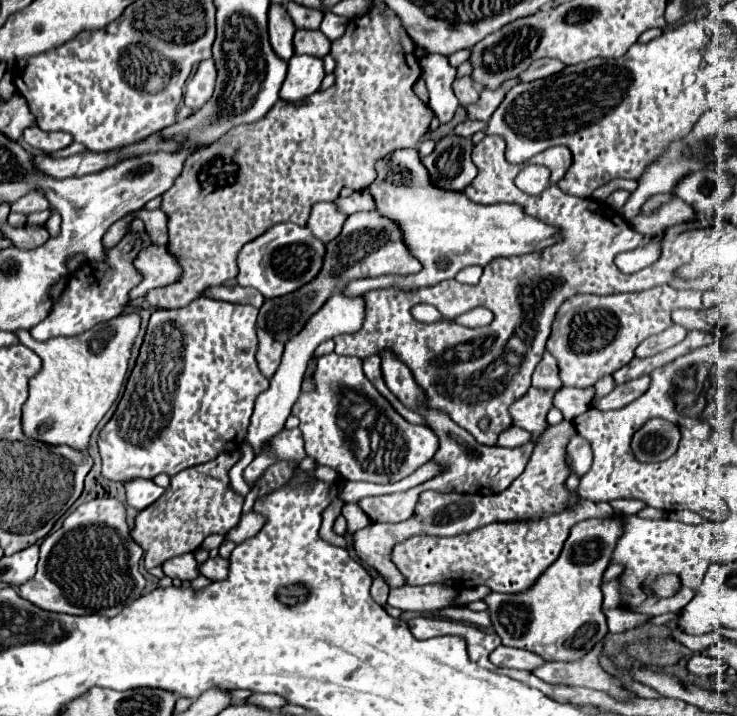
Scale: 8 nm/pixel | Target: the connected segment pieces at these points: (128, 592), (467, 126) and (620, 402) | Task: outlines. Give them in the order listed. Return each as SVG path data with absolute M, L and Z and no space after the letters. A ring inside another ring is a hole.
M96 498L78 506L60 530L44 538L38 572L18 592L20 598L48 612L116 616L144 590L144 576L138 572L140 558L142 548L130 538L124 504L116 498ZM102 512L108 518L102 518Z
M466 120L466 122L462 122L462 124L458 124L458 126L454 128L454 134L458 134L458 136L472 136L472 134L476 134L478 130L484 130L484 128L486 128L486 122Z
M642 376L638 380L632 380L628 384L616 386L610 394L604 396L602 400L598 400L598 404L594 404L595 408L600 408L602 411L614 410L614 408L622 408L626 404L630 404L632 400L636 400L638 396L642 396L648 390L650 378Z

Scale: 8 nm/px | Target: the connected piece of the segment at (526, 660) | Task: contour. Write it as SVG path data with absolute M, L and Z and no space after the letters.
M498 646L490 654L490 662L496 666L516 668L516 670L532 670L544 664L544 660L538 654L532 654L520 648L508 648L508 646Z

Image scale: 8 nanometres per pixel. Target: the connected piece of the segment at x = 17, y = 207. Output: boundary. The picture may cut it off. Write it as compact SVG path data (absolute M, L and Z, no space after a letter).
M36 192L36 194L26 194L26 196L22 196L20 200L16 200L12 206L10 206L10 210L12 212L22 212L22 214L32 214L32 212L38 212L38 210L48 210L50 208L50 204L48 204L48 200L44 200L44 196L40 194L40 192Z

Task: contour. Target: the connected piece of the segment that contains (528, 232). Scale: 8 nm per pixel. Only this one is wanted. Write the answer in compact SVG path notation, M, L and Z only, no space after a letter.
M402 148L392 152L392 156L378 160L376 172L376 180L368 186L376 202L376 212L400 226L406 248L422 262L424 268L409 277L386 275L352 281L342 292L345 296L356 297L378 288L394 287L410 291L420 286L432 286L454 278L470 264L486 266L498 256L536 252L560 240L556 228L540 220L532 220L532 216L524 214L524 210L516 204L478 204L468 200L464 192L434 186L416 148Z

